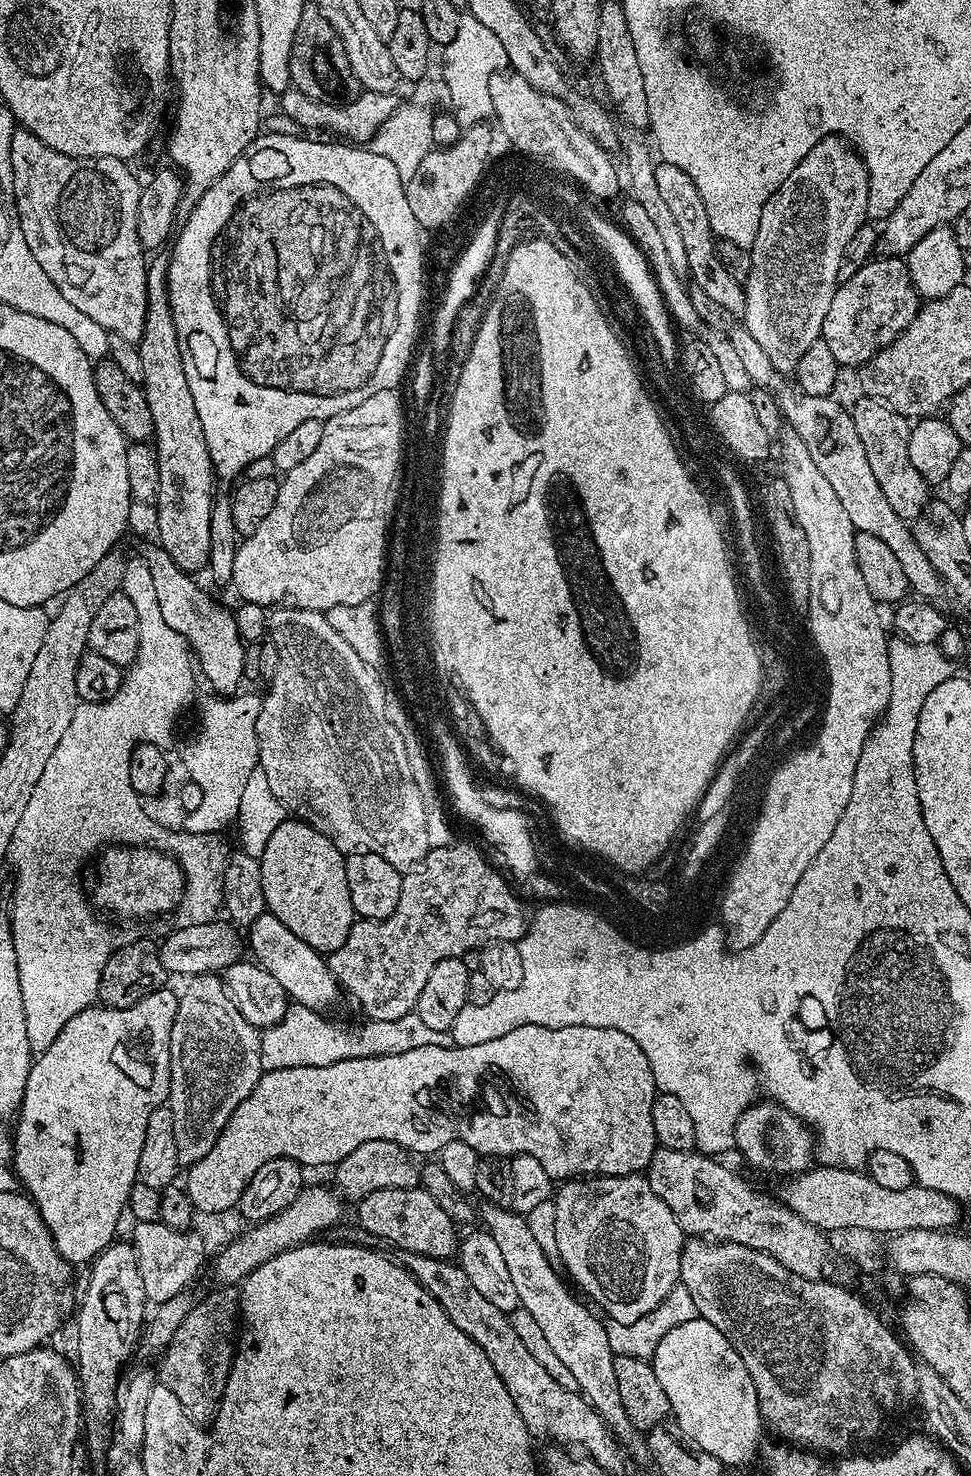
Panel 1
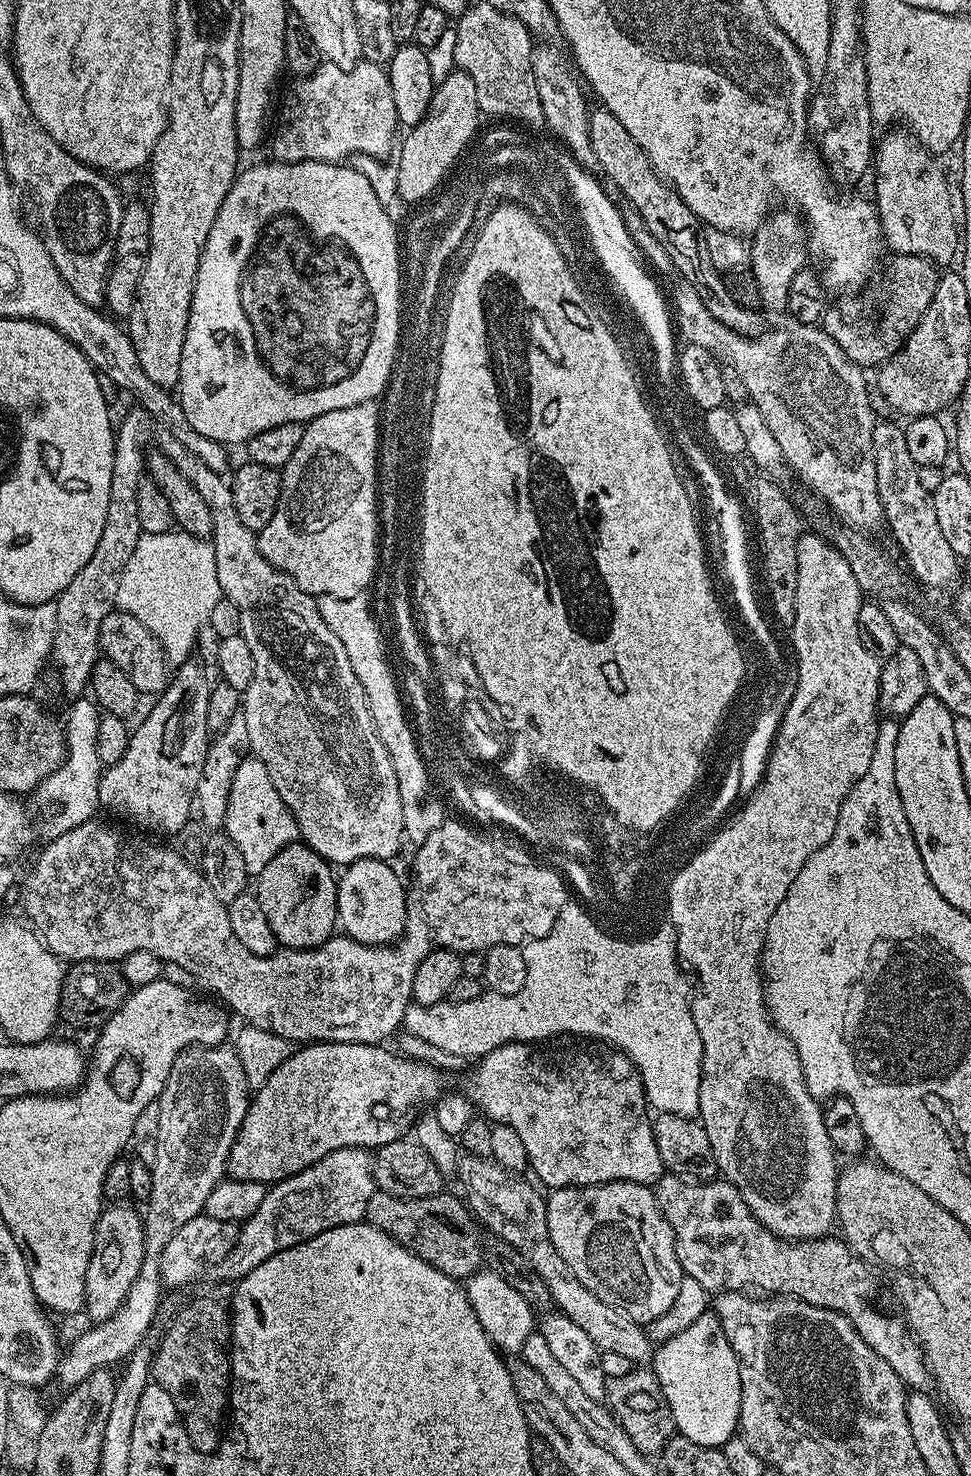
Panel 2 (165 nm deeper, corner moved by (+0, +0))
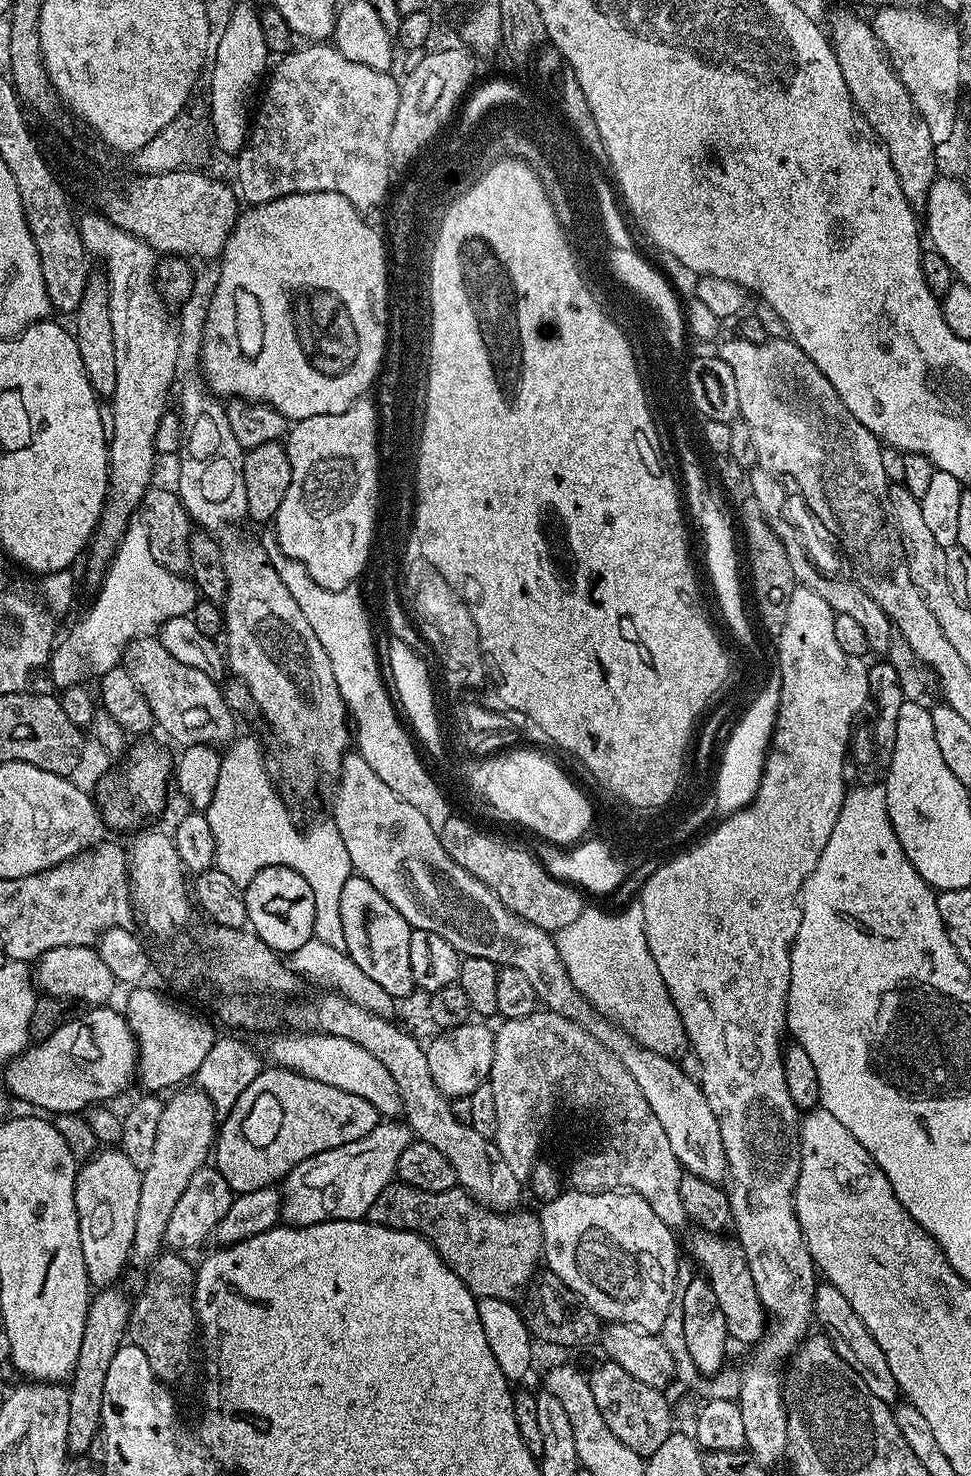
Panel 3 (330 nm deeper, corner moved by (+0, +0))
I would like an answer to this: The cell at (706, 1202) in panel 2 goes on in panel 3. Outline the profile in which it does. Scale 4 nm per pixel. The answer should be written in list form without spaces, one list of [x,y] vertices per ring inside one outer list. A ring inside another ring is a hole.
[[[696,1230],[689,1242],[692,1251],[691,1259],[702,1271],[703,1279],[714,1290],[718,1298],[718,1306],[722,1306],[722,1315],[726,1317],[726,1330],[733,1341],[740,1344],[755,1345],[766,1331],[766,1313],[762,1302],[758,1298],[758,1290],[754,1278],[750,1274],[750,1266],[744,1257],[739,1243],[735,1239],[718,1232]]]

